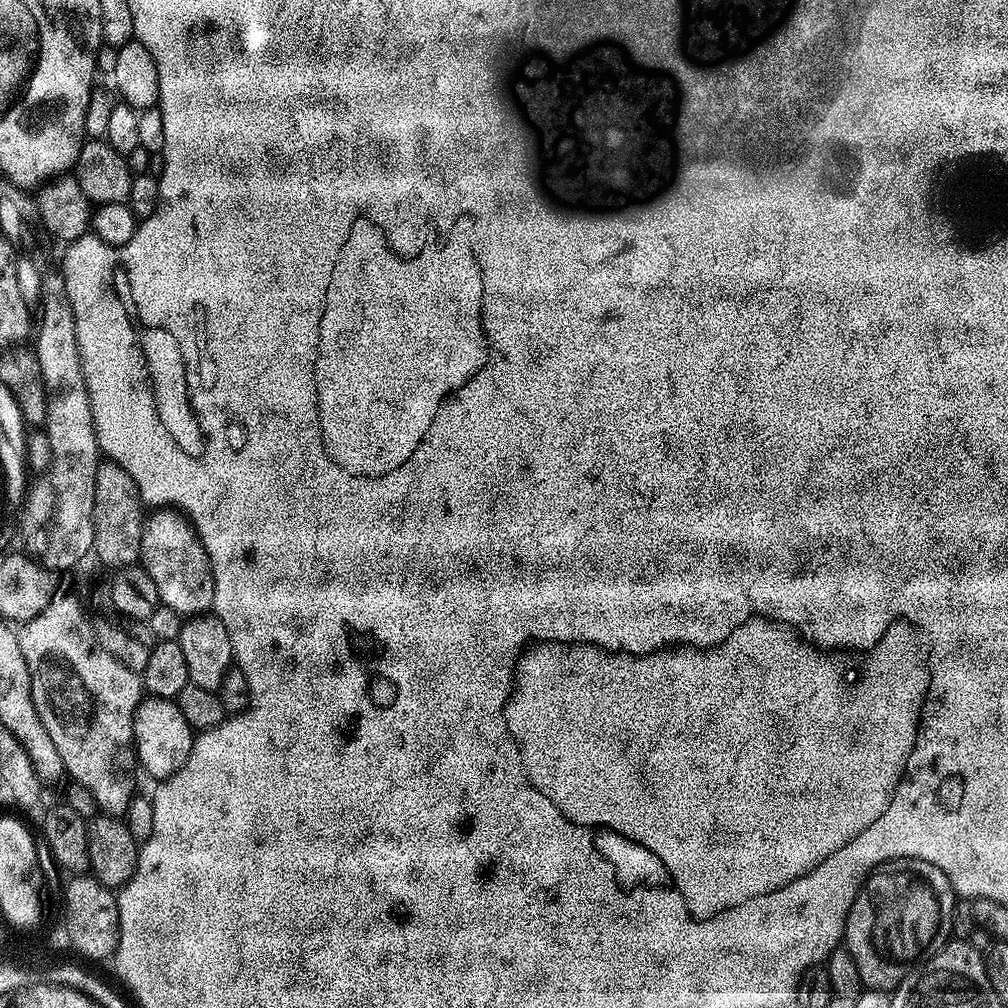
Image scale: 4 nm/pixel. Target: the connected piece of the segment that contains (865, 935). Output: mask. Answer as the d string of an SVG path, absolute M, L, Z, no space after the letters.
M901 858L899 860L885 860L879 866L869 871L866 879L861 883L860 891L852 897L852 905L844 918L844 938L843 947L850 954L850 958L854 958L854 966L858 966L858 974L860 975L860 983L865 989L873 988L879 992L891 993L903 980L909 979L912 967L916 963L926 962L935 952L940 951L945 944L948 943L952 932L952 911L956 908L958 897L953 892L950 882L946 878L946 874L942 874L942 870L938 866L934 866L930 860L910 860Z

